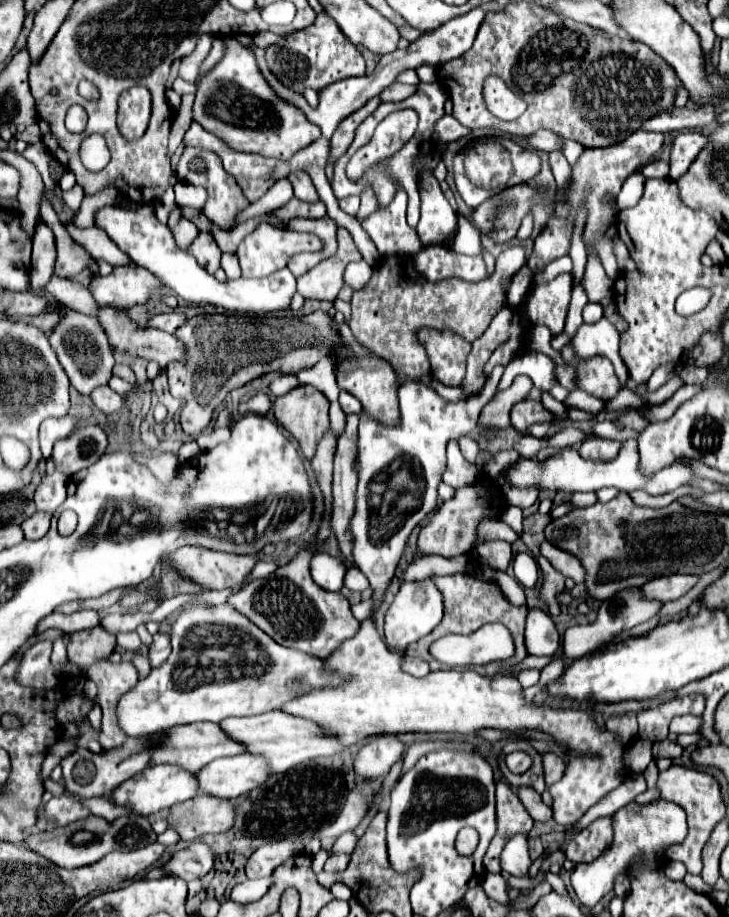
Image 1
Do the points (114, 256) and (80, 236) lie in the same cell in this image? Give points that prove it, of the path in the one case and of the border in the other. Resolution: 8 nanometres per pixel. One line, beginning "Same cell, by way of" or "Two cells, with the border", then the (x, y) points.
Same cell, by way of (98, 239)

